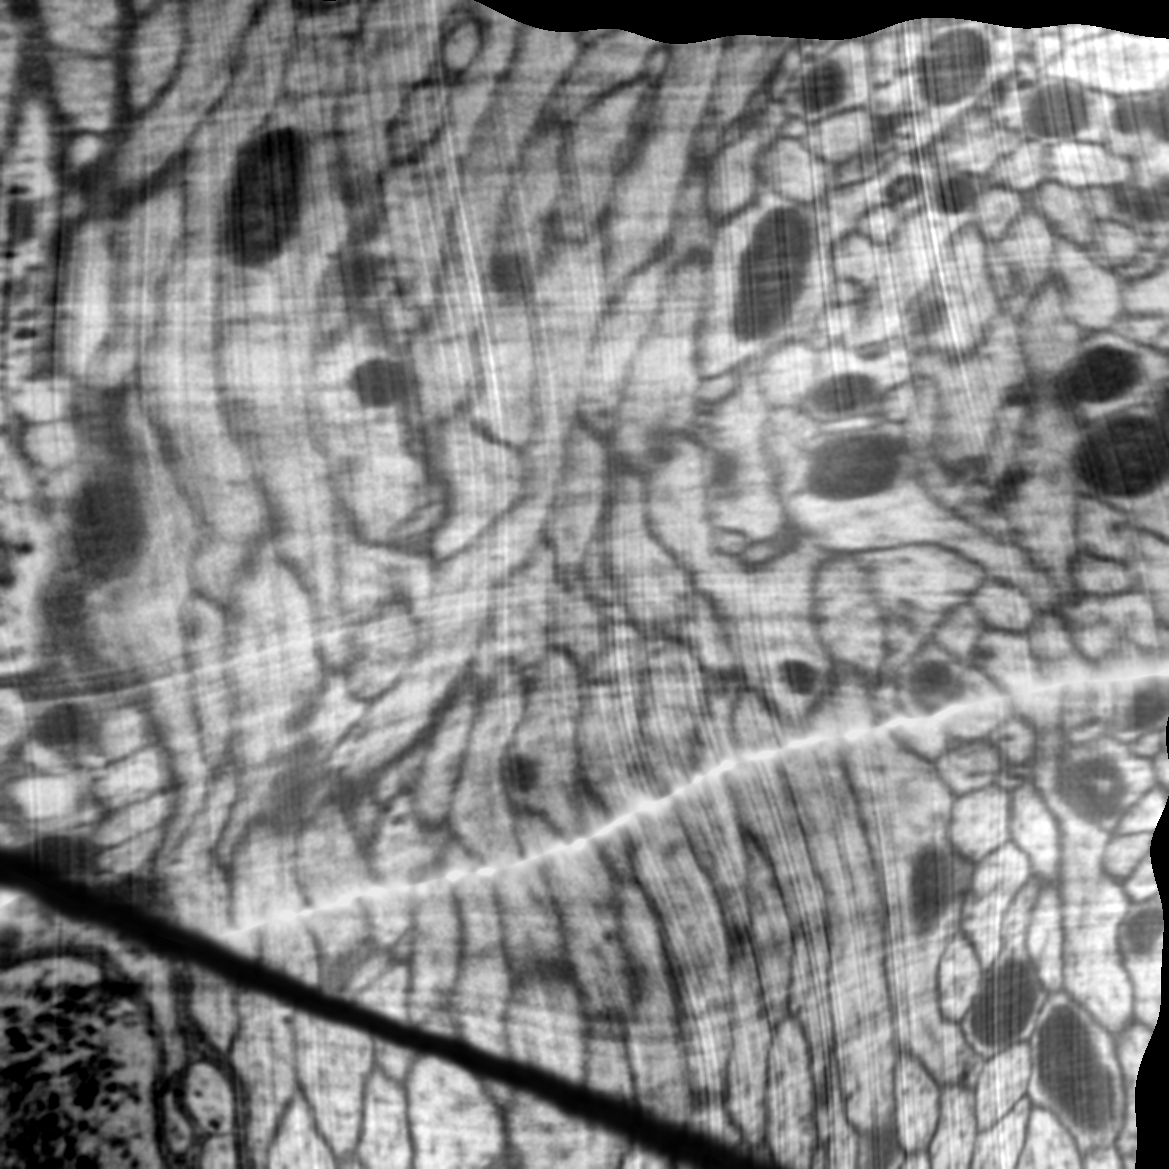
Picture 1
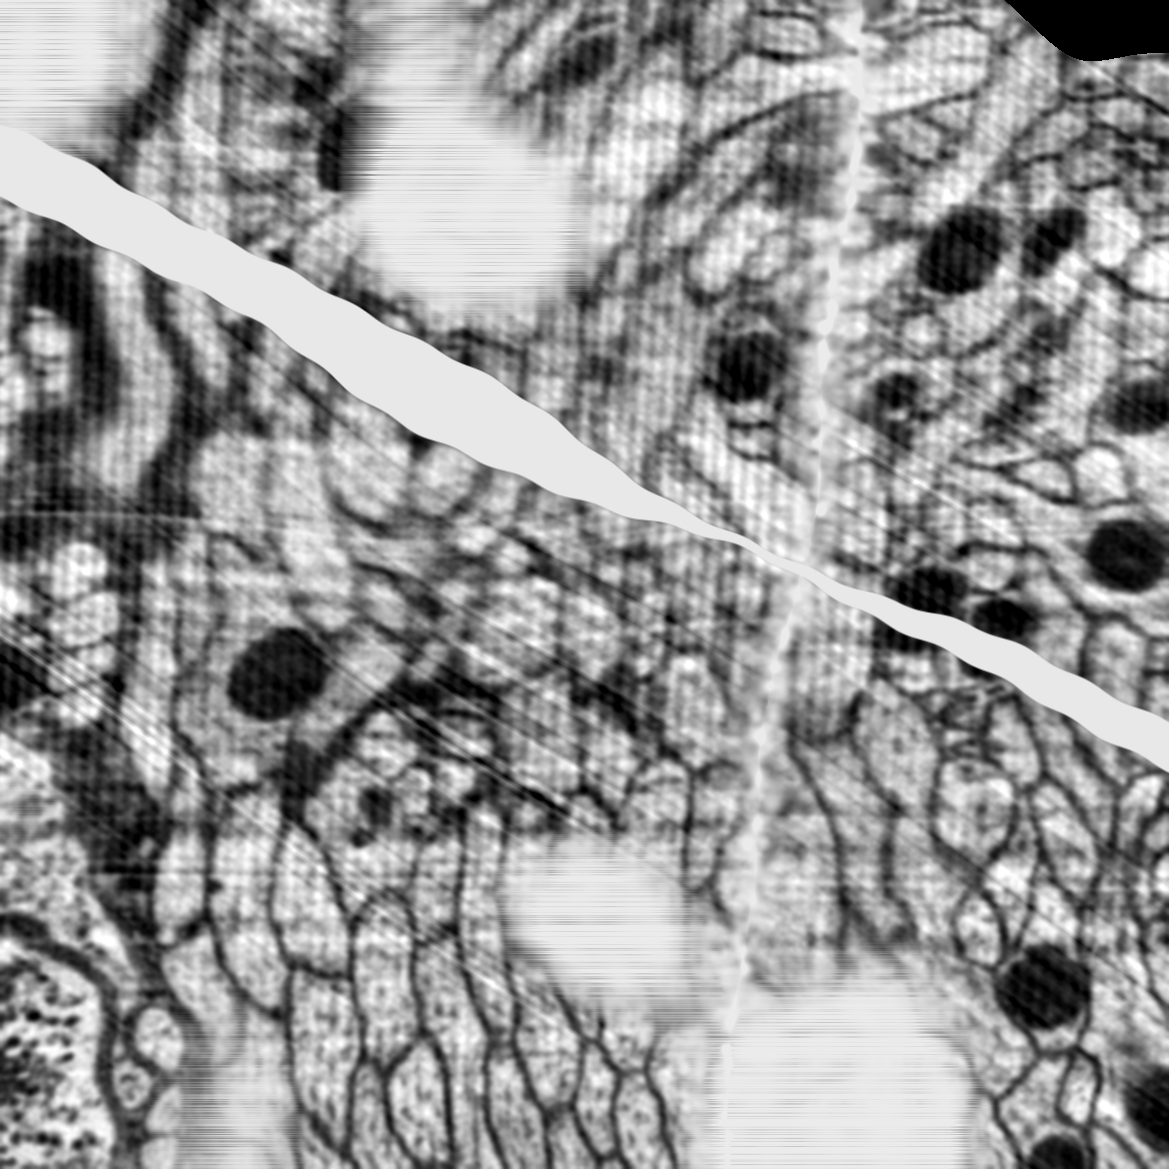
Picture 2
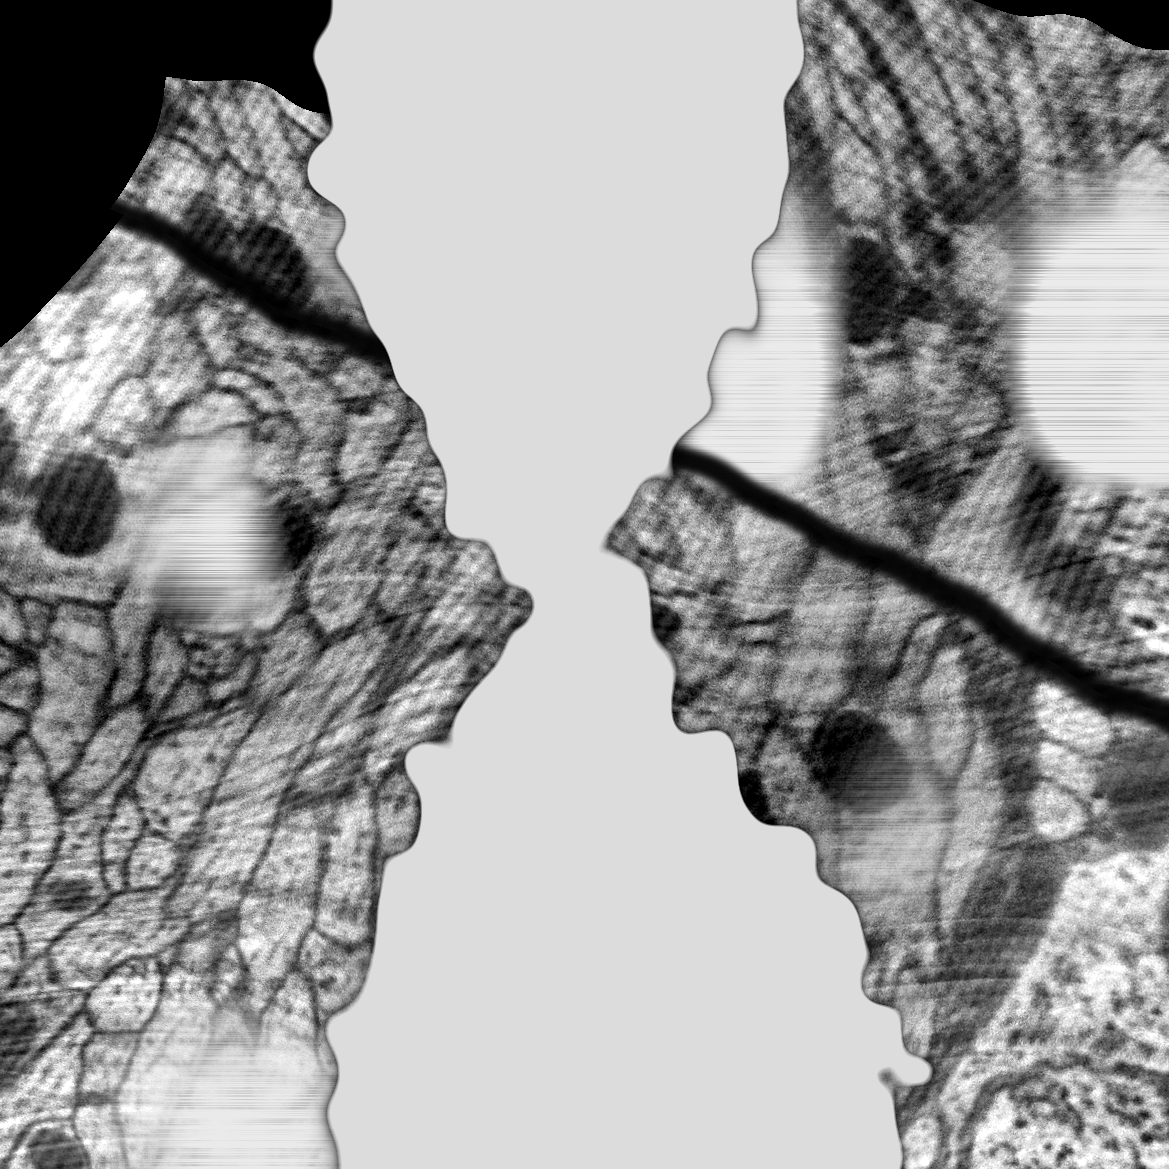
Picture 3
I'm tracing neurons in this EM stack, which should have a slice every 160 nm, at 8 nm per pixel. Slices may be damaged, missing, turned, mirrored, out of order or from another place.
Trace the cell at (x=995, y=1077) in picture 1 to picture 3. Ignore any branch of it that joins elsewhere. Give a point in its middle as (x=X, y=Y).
(x=9, y=1030)

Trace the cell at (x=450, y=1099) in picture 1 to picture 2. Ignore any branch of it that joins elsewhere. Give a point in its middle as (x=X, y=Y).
(x=415, y=1085)

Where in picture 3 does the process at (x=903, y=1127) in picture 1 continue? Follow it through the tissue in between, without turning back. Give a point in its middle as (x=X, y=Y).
(x=127, y=1001)

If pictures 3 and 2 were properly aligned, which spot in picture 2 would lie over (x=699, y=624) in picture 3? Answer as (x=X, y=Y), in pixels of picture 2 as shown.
(x=449, y=572)

